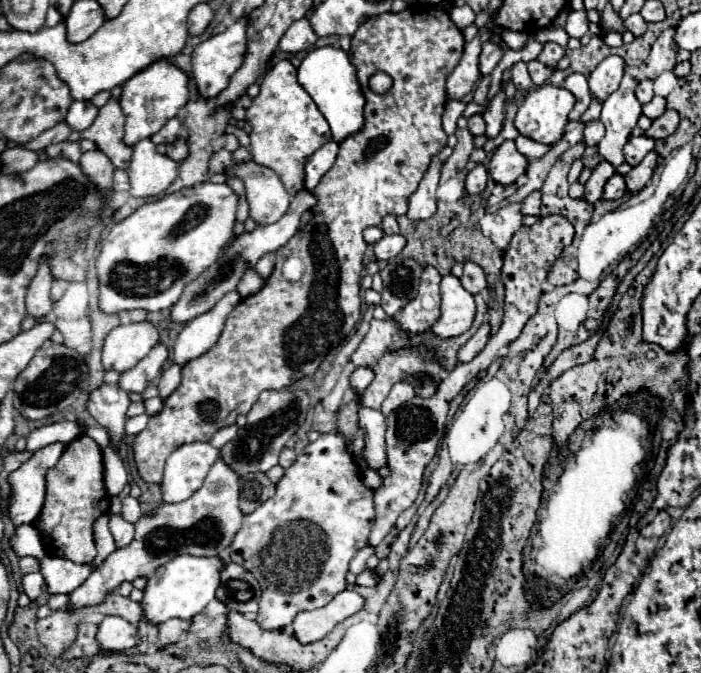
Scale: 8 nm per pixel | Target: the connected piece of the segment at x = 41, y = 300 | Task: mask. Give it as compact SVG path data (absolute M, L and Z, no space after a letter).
M48 254L42 256L40 264L38 264L38 272L32 278L30 286L28 286L28 296L26 296L26 308L30 316L44 316L50 312L52 308L52 300L50 300L50 284L52 284L52 272L50 272L50 264L48 264Z

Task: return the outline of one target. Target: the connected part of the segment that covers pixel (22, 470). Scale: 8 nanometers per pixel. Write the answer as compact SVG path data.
M60 442L44 446L36 454L32 454L32 458L28 462L24 462L16 472L10 474L10 484L12 484L14 494L12 494L12 500L10 500L8 514L10 514L10 518L12 518L12 522L16 526L20 526L20 524L34 524L36 518L40 516L40 510L44 506L44 496L46 496L46 486L44 486L46 472L58 462L62 452L64 452L64 444L60 444Z

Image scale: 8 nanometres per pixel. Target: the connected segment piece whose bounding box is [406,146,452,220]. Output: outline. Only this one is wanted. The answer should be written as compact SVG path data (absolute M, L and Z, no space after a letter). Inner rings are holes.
M444 148L428 166L426 176L422 178L420 186L408 200L408 212L406 216L410 220L426 220L436 212L436 188L438 188L438 178L440 178L440 168L446 162L446 158L452 154L452 148Z

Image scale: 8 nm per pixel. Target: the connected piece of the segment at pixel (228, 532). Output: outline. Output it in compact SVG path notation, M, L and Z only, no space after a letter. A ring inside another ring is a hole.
M220 458L210 468L204 484L188 500L178 504L162 504L154 514L142 516L136 524L136 536L126 548L114 550L90 576L88 580L70 594L70 606L82 608L100 604L106 594L114 592L124 580L150 578L158 566L174 560L178 554L192 556L218 556L230 544L240 530L244 514L238 508L240 484L238 474L226 466Z

